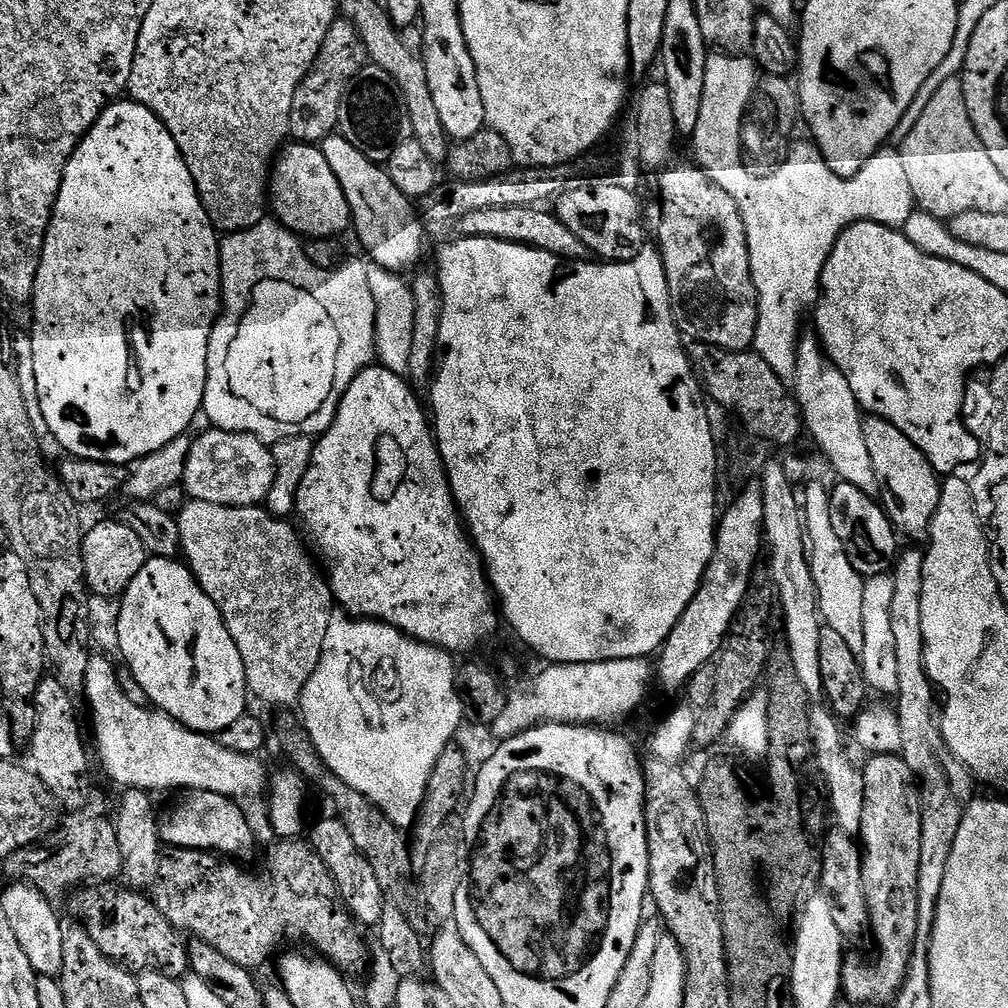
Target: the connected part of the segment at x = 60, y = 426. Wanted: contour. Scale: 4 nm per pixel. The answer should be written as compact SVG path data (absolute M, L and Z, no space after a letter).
M121 98L109 104L65 163L62 186L56 196L56 205L52 207L52 221L44 239L38 278L30 305L32 320L36 323L32 328L30 359L34 362L34 378L38 382L38 402L42 406L42 418L46 418L48 436L56 439L68 456L77 456L79 460L131 466L146 454L162 450L166 442L174 442L174 438L185 435L189 431L188 427L195 422L196 415L201 415L208 377L208 343L212 325L222 307L220 241L221 237L202 206L194 178L170 130L166 130L166 126L149 108L131 98Z

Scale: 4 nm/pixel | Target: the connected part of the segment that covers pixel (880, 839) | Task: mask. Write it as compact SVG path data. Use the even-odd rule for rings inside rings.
M873 755L868 765L863 765L862 775L864 778L864 809L862 810L862 822L858 833L859 843L862 845L862 890L866 890L866 906L872 923L871 935L876 936L876 964L867 964L860 956L849 955L844 961L844 972L840 975L840 987L845 997L849 996L856 1004L884 1004L891 1006L896 1001L896 996L902 990L906 982L906 974L910 970L910 958L916 949L916 931L918 930L918 872L922 862L922 806L920 805L920 789L912 775L910 766L906 766L904 757L901 755Z

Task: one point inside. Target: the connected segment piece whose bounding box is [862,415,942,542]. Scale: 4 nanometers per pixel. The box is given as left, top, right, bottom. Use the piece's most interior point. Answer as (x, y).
(909, 488)

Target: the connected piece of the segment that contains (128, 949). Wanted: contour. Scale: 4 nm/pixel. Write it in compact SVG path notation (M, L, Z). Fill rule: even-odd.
M100 882L95 886L81 887L71 897L71 900L73 899L71 915L83 924L98 948L106 954L106 958L116 961L129 970L167 972L169 976L183 977L189 971L189 967L188 946L182 939L181 933L173 928L170 921L162 914L162 910L158 910L155 899L148 897L147 900L143 891L133 890L128 886L115 888L116 886L112 882Z

